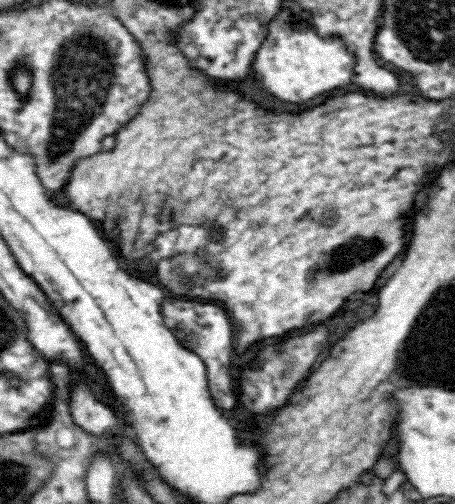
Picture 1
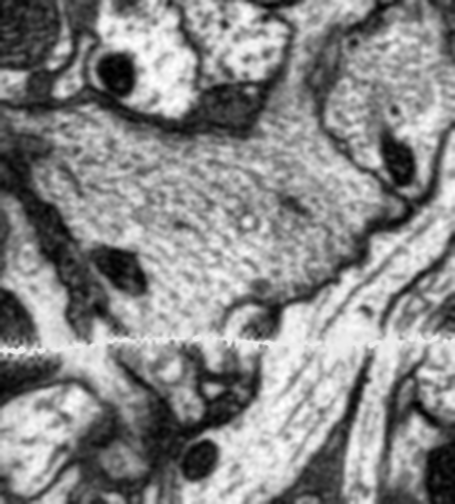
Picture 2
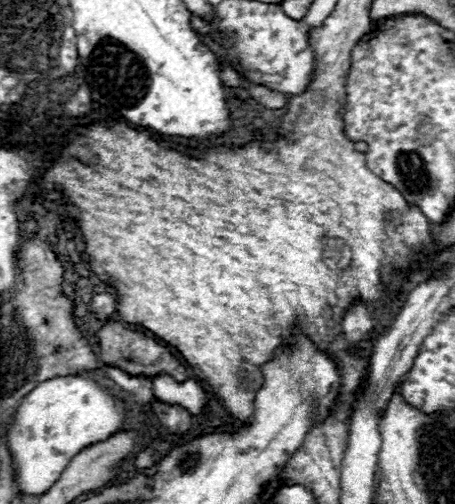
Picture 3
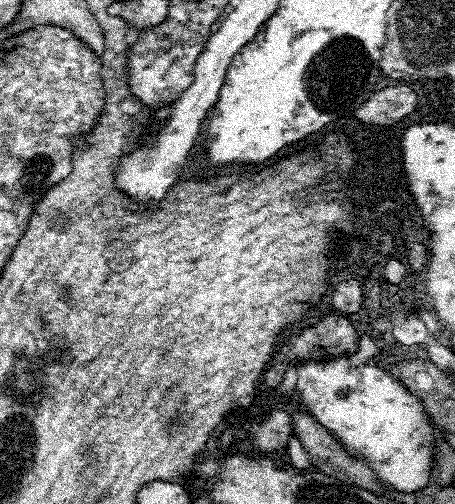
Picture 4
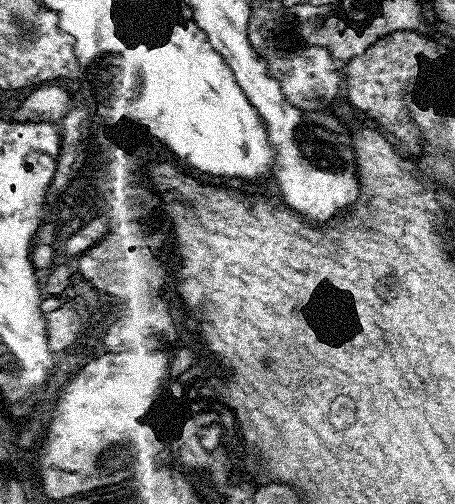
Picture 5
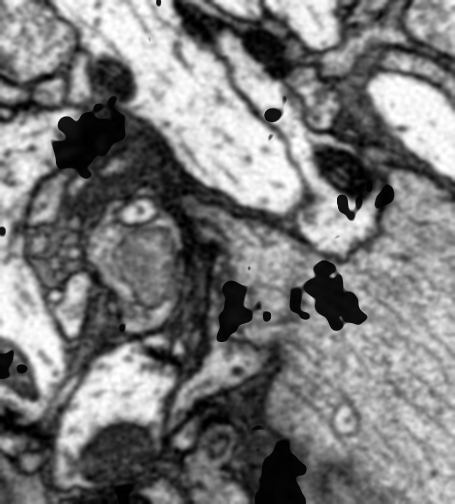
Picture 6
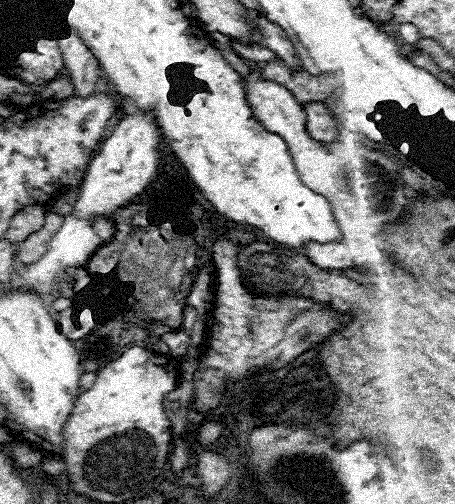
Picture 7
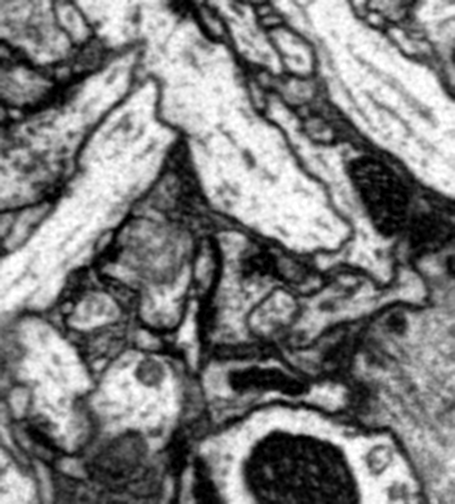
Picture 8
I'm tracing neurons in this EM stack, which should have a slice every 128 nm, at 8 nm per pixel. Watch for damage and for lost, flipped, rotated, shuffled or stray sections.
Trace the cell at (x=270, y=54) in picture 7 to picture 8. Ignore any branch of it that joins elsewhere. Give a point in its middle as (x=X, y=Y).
(x=214, y=27)

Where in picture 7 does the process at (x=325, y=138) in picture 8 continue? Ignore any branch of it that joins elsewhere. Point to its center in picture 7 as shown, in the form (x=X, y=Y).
(x=320, y=124)

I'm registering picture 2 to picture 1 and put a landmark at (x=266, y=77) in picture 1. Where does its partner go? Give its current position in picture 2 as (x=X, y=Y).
(x=182, y=77)

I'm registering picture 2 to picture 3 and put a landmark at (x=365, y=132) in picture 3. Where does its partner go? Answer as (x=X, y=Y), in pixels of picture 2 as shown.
(x=359, y=132)

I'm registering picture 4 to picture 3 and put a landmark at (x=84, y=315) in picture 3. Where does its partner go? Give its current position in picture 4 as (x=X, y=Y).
(x=370, y=315)

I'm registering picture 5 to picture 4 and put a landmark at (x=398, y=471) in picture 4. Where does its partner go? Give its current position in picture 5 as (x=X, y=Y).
(x=57, y=478)

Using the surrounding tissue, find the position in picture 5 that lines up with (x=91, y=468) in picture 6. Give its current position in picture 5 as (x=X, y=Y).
(x=92, y=475)

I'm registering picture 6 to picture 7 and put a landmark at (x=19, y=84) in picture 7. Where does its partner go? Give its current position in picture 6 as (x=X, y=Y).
(x=17, y=78)

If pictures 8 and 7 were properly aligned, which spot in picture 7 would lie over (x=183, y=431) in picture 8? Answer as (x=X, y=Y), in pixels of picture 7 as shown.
(x=185, y=437)

